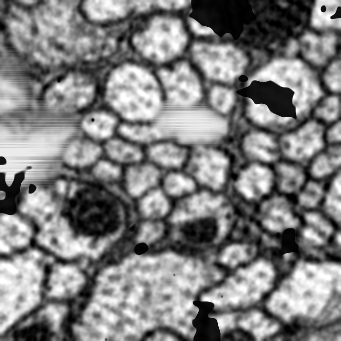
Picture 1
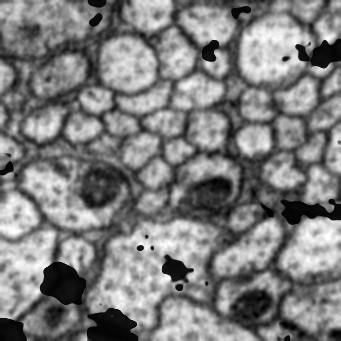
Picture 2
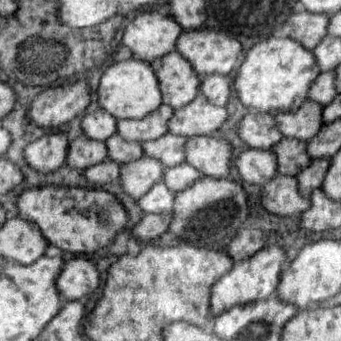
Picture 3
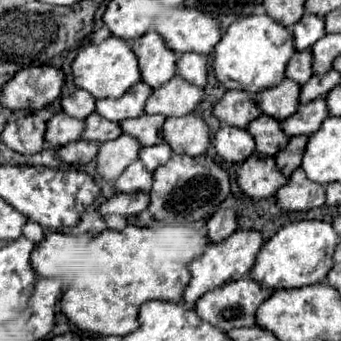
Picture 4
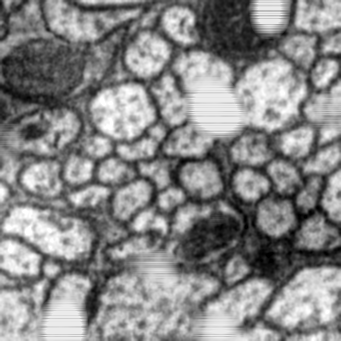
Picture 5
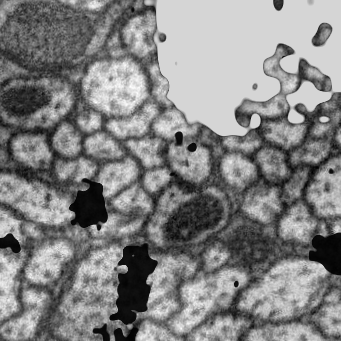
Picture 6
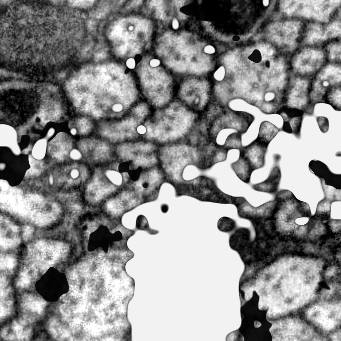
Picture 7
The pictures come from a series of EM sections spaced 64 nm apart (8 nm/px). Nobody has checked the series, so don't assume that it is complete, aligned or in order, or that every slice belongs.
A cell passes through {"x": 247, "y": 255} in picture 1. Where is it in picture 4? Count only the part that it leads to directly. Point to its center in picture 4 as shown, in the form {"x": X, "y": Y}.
{"x": 224, "y": 222}

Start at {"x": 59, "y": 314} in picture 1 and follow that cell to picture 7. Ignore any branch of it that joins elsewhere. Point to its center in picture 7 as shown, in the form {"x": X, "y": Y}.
{"x": 33, "y": 308}

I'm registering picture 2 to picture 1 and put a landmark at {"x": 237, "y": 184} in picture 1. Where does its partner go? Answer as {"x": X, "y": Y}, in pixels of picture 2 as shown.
{"x": 244, "y": 143}

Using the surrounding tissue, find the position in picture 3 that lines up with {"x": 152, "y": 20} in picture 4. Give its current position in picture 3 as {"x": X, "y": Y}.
{"x": 168, "y": 43}

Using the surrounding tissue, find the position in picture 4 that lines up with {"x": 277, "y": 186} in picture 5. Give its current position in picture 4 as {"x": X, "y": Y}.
{"x": 255, "y": 147}

